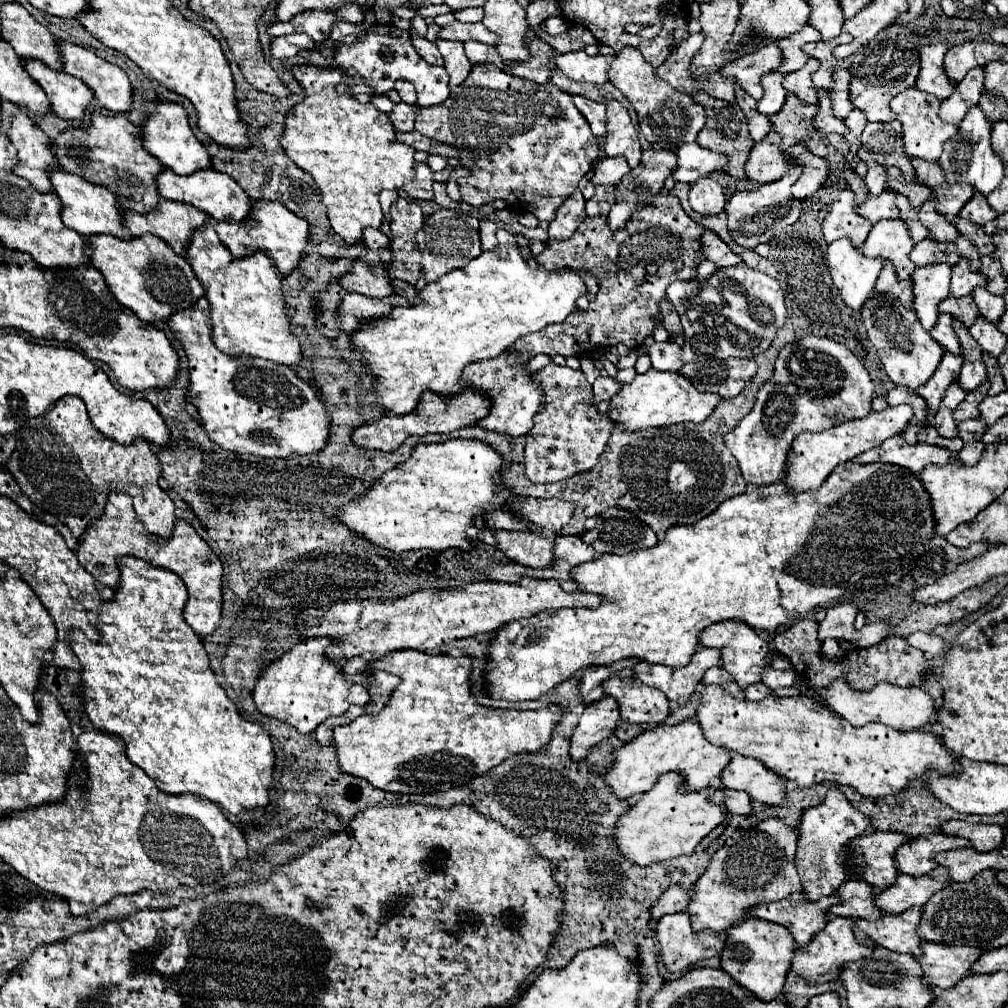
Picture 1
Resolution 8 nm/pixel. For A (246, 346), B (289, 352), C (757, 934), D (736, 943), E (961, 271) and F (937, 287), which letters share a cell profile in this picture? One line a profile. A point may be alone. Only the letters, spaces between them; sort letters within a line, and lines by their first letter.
A B
C D
E
F

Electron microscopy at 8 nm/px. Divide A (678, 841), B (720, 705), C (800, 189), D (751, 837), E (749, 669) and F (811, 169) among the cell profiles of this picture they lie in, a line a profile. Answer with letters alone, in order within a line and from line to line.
A
B
C F
D
E

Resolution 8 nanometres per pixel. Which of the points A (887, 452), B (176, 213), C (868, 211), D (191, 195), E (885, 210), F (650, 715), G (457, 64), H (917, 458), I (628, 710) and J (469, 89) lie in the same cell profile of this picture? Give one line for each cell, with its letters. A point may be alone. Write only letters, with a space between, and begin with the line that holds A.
A H
B
C E
D
F I
G
J

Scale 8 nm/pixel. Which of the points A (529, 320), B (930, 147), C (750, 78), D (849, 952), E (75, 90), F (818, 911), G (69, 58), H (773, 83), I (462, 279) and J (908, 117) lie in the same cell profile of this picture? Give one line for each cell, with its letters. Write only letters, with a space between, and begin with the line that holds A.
A I
B J
C
D
E
F
G
H

